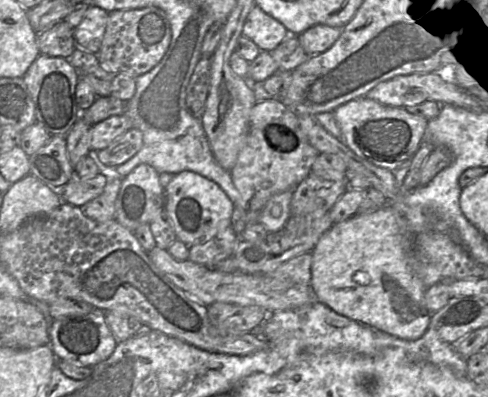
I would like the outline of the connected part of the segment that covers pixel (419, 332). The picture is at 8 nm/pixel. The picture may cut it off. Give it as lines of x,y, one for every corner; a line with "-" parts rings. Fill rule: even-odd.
387,202
383,207
371,213
356,213
354,216
350,217
347,220
339,223
334,223
332,227
322,235
316,247
313,249
311,286
319,301
332,308
334,311
345,315
352,320
384,331
400,339
419,339
429,328
432,313
430,313
425,304
424,293
426,291
426,287
416,272
416,259
413,254
413,247
414,234
411,234
411,232
409,231
401,211
391,202

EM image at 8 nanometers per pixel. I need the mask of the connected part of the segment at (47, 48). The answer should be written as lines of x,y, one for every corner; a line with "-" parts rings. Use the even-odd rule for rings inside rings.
65,20
50,29
38,34
39,54
51,57
63,57
70,60
77,48
74,39
74,28

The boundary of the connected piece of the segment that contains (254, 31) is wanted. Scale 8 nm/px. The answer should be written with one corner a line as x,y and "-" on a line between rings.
255,5
249,12
242,33
253,40
261,51
273,51
290,34
280,21
258,5

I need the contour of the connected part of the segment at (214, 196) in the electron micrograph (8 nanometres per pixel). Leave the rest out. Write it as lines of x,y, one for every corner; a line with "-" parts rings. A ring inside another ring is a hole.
193,171
175,174
164,188
165,208
172,221
177,239
190,247
212,239
219,230
231,224
236,207
228,194
216,182

